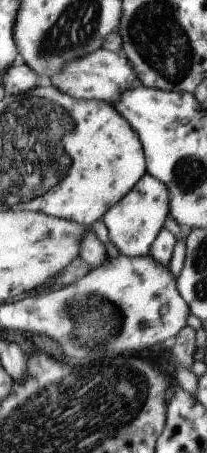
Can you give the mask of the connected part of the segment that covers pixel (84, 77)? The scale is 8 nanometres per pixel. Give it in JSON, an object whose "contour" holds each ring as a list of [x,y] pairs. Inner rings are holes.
{"contour":[[[104,48],[88,54],[88,56],[82,56],[82,58],[76,58],[76,60],[70,60],[68,64],[64,64],[64,68],[52,76],[49,84],[52,84],[68,94],[68,96],[77,99],[99,100],[106,101],[114,104],[128,88],[136,86],[139,83],[138,74],[134,72],[134,66],[130,64],[130,60],[120,52],[110,52]]]}

